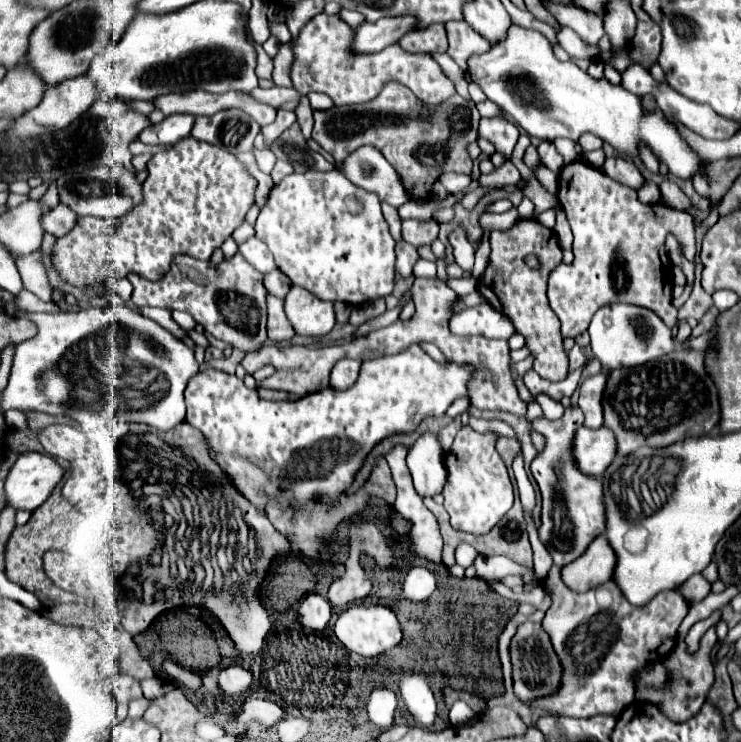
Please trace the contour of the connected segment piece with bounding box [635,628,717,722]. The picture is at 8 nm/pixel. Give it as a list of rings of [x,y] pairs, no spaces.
[[[709,628],[709,632],[705,632],[705,636],[701,638],[701,646],[699,652],[695,654],[687,654],[685,644],[677,644],[673,648],[673,652],[669,654],[669,658],[665,660],[667,666],[671,666],[671,686],[667,690],[663,690],[663,694],[637,694],[635,700],[647,700],[657,704],[671,720],[675,722],[683,722],[689,720],[691,716],[695,716],[699,712],[699,708],[703,706],[703,702],[707,700],[707,692],[713,686],[713,664],[709,658],[711,646],[717,644],[717,636],[715,636],[715,628]]]

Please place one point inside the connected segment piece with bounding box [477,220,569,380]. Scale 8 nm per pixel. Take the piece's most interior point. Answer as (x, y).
(521, 291)

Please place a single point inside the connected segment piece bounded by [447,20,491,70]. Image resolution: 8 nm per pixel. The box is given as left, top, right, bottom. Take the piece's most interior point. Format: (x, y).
(463, 41)

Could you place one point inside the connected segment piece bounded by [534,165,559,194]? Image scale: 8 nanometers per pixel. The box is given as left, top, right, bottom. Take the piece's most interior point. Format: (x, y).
(549, 179)

